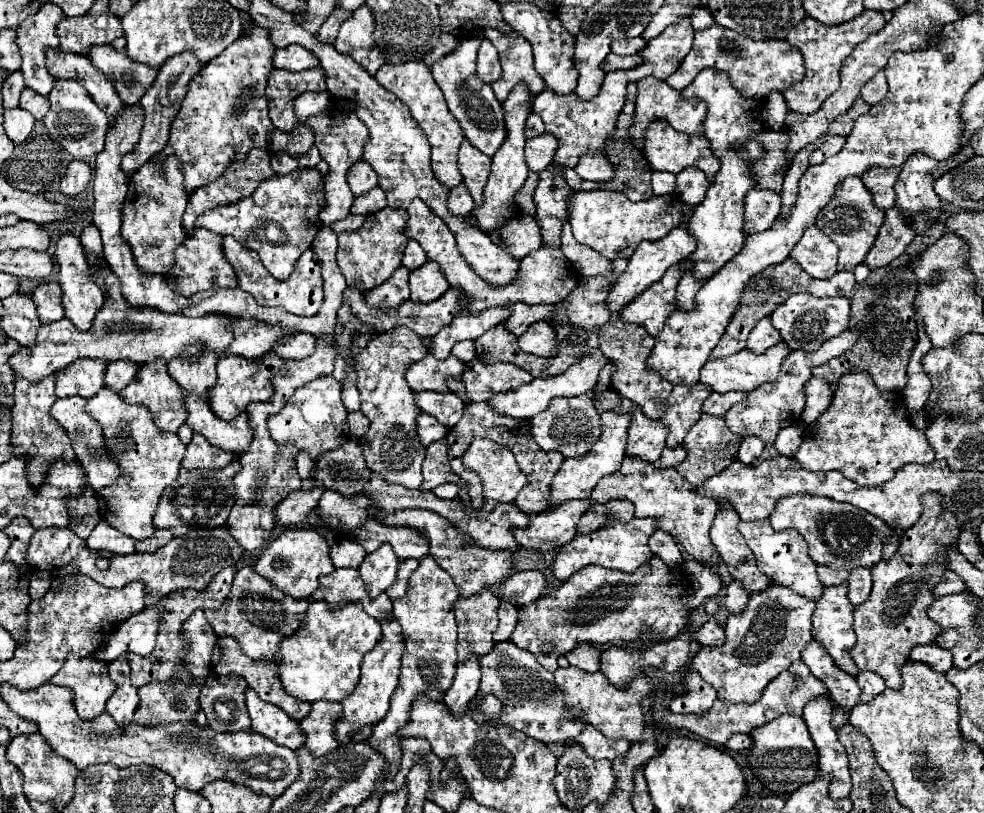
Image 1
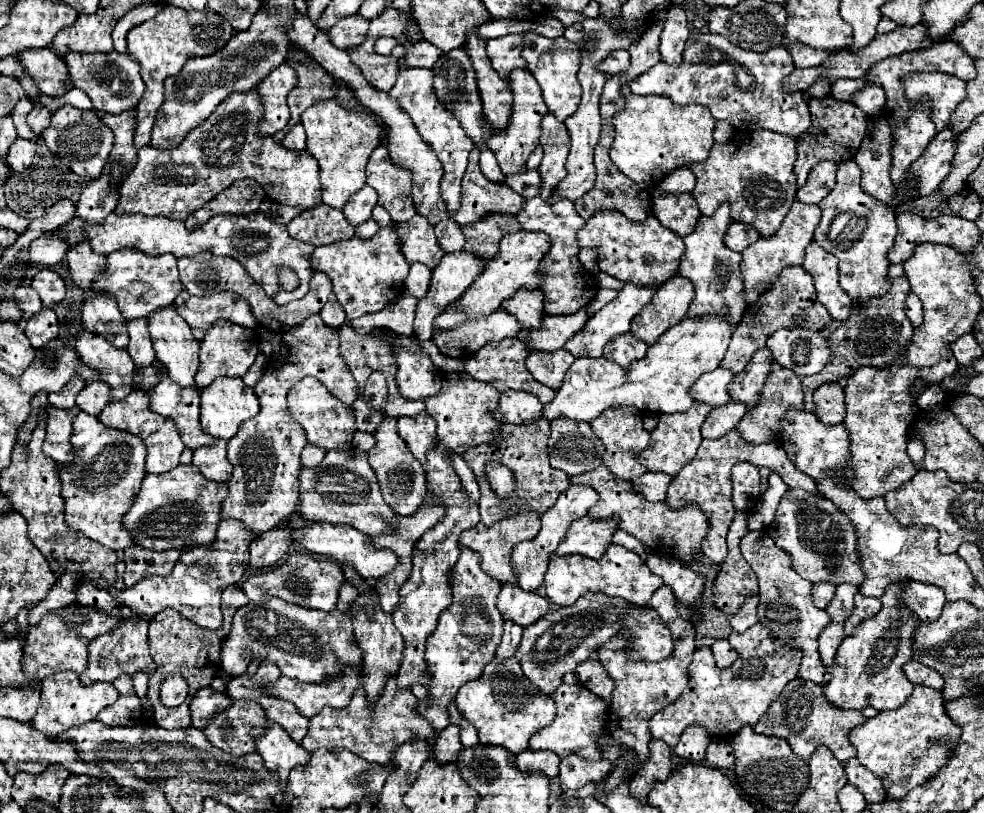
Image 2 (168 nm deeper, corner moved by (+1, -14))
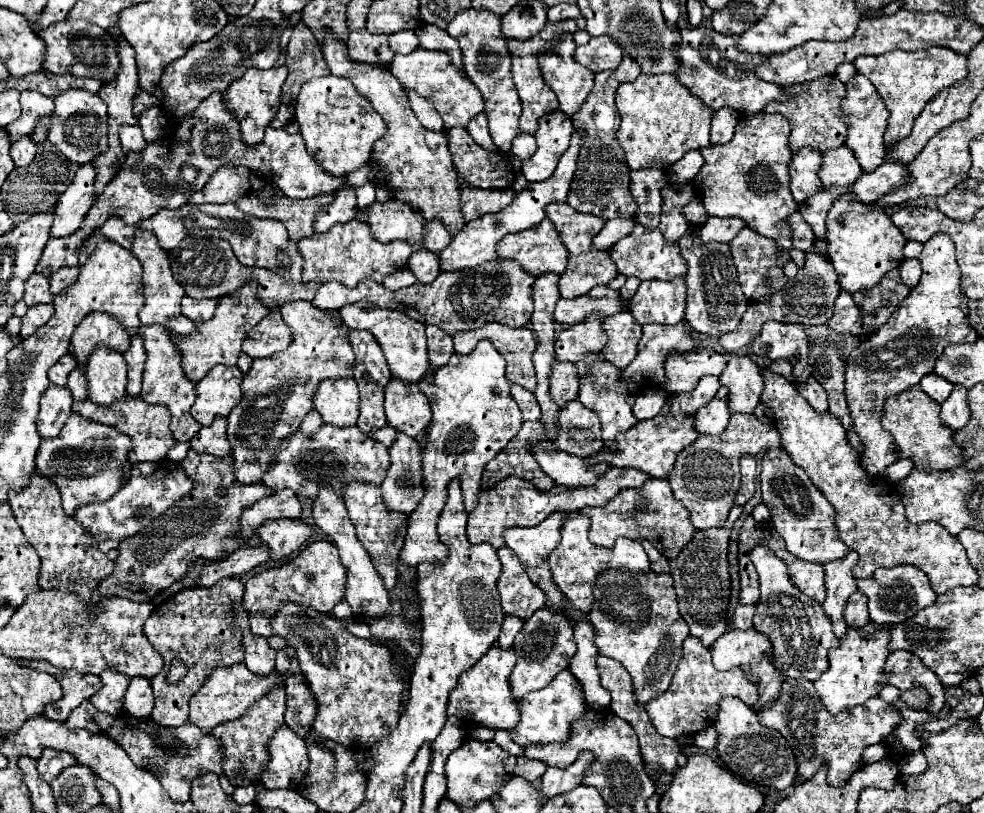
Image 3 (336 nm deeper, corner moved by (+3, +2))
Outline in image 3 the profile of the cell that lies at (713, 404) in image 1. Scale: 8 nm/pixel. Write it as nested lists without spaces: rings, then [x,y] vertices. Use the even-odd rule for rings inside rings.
[[[721,386],[717,390],[715,398],[695,412],[693,426],[699,434],[719,436],[727,428],[729,416],[731,416],[731,412],[729,412],[729,406],[727,406],[727,388]]]

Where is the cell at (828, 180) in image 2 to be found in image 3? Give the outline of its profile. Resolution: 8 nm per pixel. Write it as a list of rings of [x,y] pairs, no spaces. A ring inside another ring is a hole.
[[[801,148],[793,152],[789,162],[789,188],[793,194],[793,200],[801,204],[805,196],[817,192],[821,188],[821,180],[817,176],[821,166],[821,154],[813,148]]]

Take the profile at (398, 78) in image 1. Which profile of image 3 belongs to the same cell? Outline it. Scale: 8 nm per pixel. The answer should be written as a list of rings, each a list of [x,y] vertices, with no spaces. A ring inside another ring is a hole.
[[[417,48],[415,52],[411,52],[407,56],[397,54],[389,70],[405,88],[415,90],[419,96],[423,96],[425,100],[429,100],[435,106],[435,110],[443,118],[445,130],[451,130],[457,124],[465,126],[465,124],[469,124],[469,120],[473,116],[477,116],[479,112],[485,110],[483,94],[479,92],[479,88],[467,80],[467,76],[451,62],[449,54],[445,56],[445,52],[431,52],[431,50]]]

